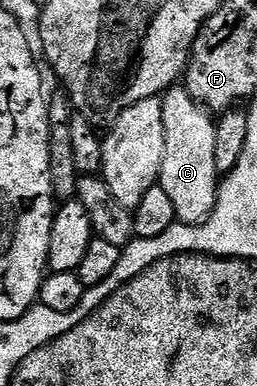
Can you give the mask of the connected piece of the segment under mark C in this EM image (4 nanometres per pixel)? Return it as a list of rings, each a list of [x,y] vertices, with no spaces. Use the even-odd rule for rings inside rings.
[[[173,88],[162,98],[162,128],[166,136],[166,152],[160,169],[160,185],[174,204],[176,221],[181,226],[198,226],[212,215],[216,206],[218,175],[214,164],[213,115],[198,105],[188,91]]]

